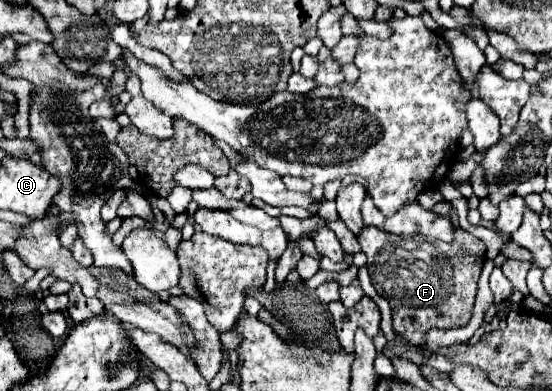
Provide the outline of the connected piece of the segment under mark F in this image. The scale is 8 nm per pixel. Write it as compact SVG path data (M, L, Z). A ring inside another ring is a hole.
M364 227L358 233L362 251L368 257L368 273L378 295L392 307L392 329L412 345L424 345L424 335L432 327L452 329L470 321L478 279L484 267L484 243L464 229L456 229L452 243L408 241L408 237Z

